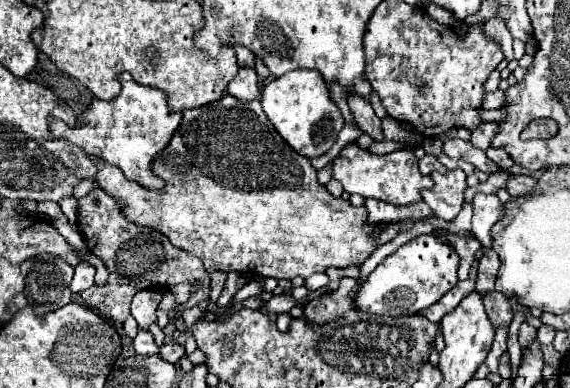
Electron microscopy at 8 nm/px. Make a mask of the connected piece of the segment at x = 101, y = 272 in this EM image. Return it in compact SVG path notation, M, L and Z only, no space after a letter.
M77 250L75 251L83 261L86 261L96 267L95 283L98 285L104 285L107 282L109 276L109 271L107 267L105 267L104 263L94 254L84 255Z

